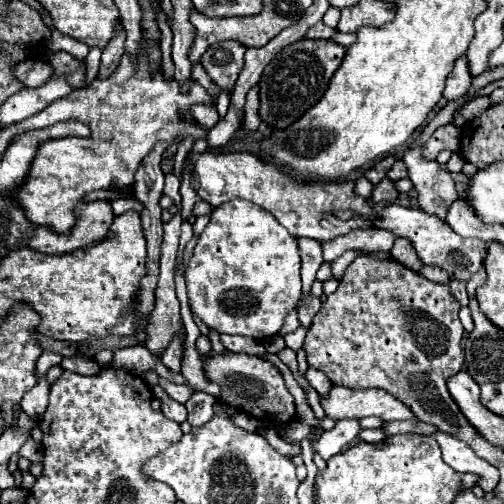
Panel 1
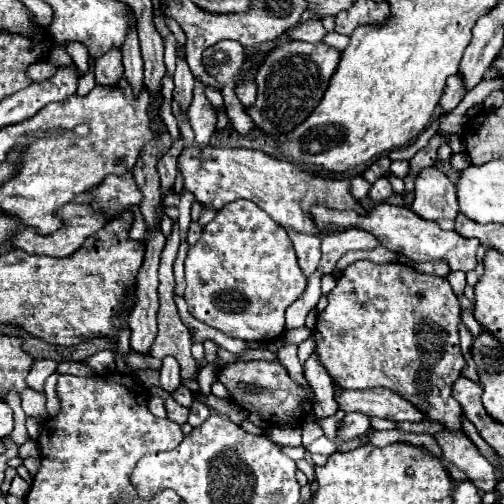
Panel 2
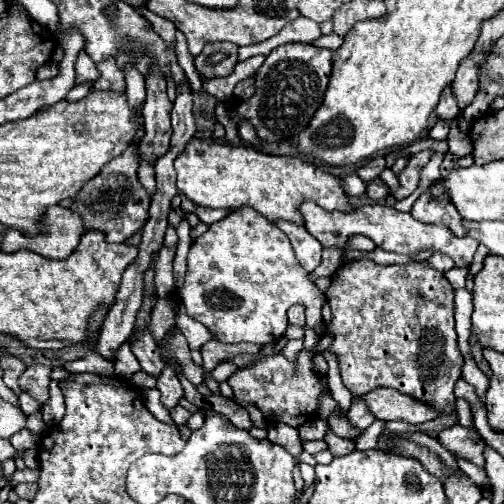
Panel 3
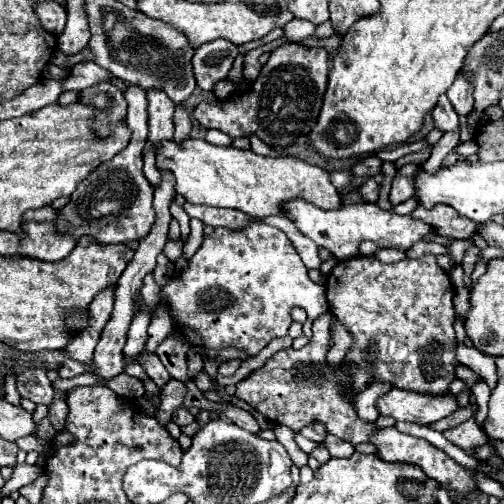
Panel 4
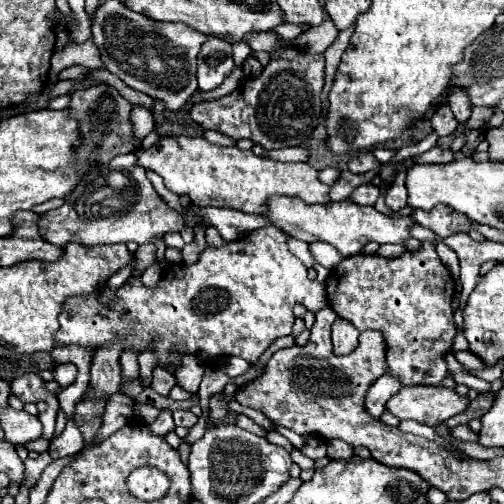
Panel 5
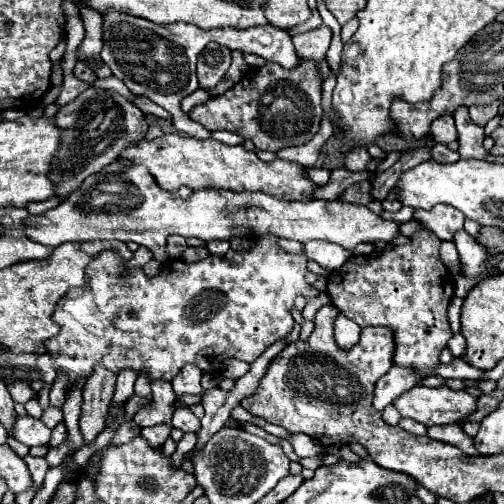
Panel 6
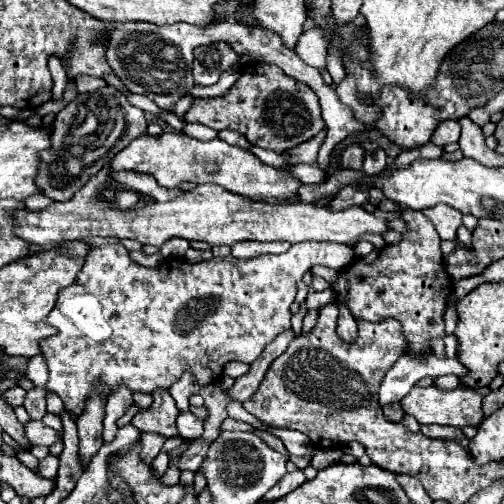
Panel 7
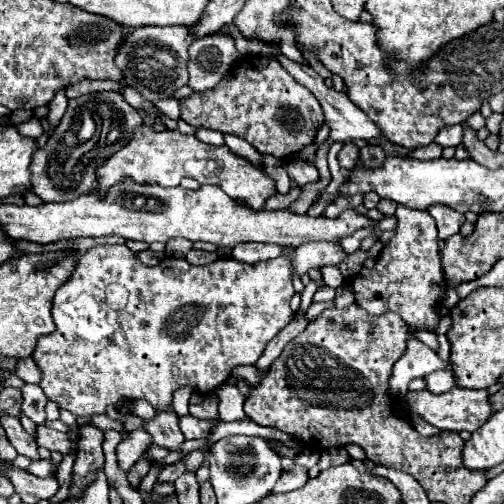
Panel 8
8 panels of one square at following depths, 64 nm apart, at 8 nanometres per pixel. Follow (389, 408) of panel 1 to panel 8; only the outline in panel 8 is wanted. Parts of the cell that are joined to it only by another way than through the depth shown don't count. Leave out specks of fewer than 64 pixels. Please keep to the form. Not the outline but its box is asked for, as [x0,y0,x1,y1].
[404,388,492,432]

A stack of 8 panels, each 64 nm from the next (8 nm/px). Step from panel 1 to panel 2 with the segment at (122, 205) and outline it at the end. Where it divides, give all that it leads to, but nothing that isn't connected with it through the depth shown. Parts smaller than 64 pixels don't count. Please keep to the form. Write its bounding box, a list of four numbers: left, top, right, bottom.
[130,205,146,240]

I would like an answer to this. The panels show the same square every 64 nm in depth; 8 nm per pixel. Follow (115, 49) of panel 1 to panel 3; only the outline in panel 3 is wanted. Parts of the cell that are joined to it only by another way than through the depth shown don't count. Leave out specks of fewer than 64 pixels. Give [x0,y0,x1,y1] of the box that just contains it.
[94,60,124,92]

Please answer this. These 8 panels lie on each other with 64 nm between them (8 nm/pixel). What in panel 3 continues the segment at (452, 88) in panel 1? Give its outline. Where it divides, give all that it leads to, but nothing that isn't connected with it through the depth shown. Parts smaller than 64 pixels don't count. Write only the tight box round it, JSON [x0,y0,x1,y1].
[436,84,458,120]

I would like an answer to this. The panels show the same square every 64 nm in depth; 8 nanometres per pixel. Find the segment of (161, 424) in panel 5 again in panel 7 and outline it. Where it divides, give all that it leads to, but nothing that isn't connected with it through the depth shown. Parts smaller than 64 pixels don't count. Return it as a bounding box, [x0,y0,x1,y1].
[140,432,166,464]

